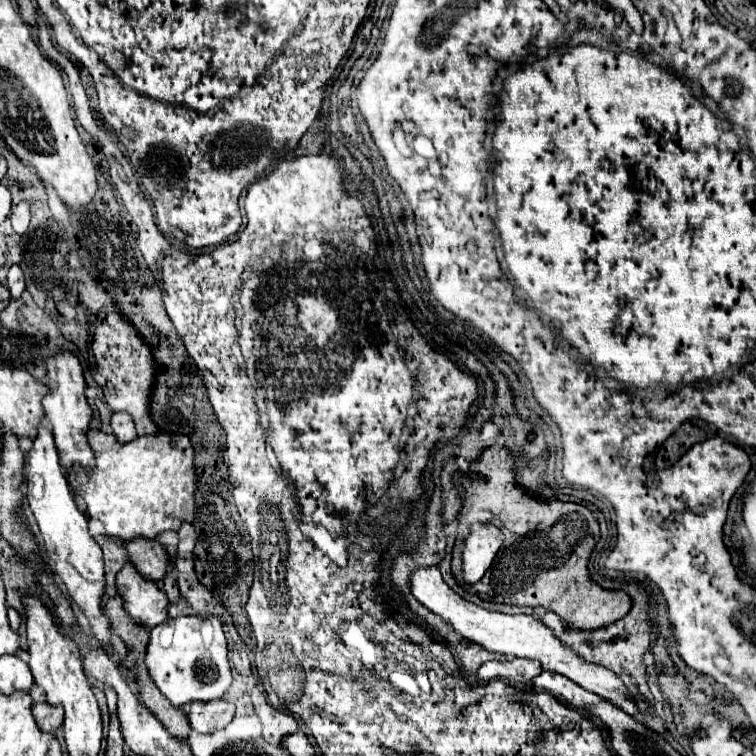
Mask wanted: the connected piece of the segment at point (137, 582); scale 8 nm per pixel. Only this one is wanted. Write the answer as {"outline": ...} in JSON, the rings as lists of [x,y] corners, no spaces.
{"outline":[[[130,563],[116,575],[116,589],[124,601],[124,611],[142,627],[156,627],[168,619],[168,597],[154,581],[142,579]]]}

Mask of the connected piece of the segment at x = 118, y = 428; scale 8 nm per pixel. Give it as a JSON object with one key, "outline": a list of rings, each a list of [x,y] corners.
{"outline":[[[114,413],[112,415],[112,433],[116,435],[118,443],[130,443],[132,439],[136,439],[136,429],[134,429],[130,415]]]}

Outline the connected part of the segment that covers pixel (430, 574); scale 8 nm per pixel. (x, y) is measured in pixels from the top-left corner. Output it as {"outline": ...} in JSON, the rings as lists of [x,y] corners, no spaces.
{"outline":[[[436,565],[412,571],[408,581],[410,581],[412,595],[426,609],[430,609],[438,617],[442,617],[446,623],[450,623],[452,629],[456,633],[460,633],[464,639],[468,639],[476,645],[482,645],[486,651],[492,651],[492,653],[502,653],[502,655],[510,655],[510,657],[524,657],[524,659],[540,661],[542,669],[554,671],[554,673],[560,673],[560,675],[572,679],[574,683],[578,683],[586,691],[592,691],[592,693],[604,697],[606,701],[610,701],[618,709],[626,711],[628,715],[636,713],[636,705],[634,705],[632,699],[628,699],[628,691],[626,691],[624,683],[618,679],[618,675],[614,675],[612,671],[606,671],[604,667],[594,667],[594,663],[582,661],[582,657],[578,653],[574,653],[574,651],[570,651],[570,647],[558,643],[554,633],[546,625],[542,625],[538,619],[534,619],[530,615],[504,615],[504,613],[488,611],[484,607],[478,607],[478,605],[462,599],[458,593],[454,593],[444,583],[444,579],[442,579]]]}

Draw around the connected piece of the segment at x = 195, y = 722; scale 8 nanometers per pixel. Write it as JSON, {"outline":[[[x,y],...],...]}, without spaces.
{"outline":[[[220,699],[210,703],[190,703],[188,723],[198,733],[214,733],[224,729],[234,717],[234,705]]]}

